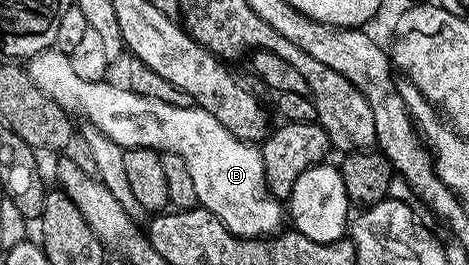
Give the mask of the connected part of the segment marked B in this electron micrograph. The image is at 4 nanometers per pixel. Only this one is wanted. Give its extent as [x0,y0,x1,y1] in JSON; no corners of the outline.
[25,48,284,238]

